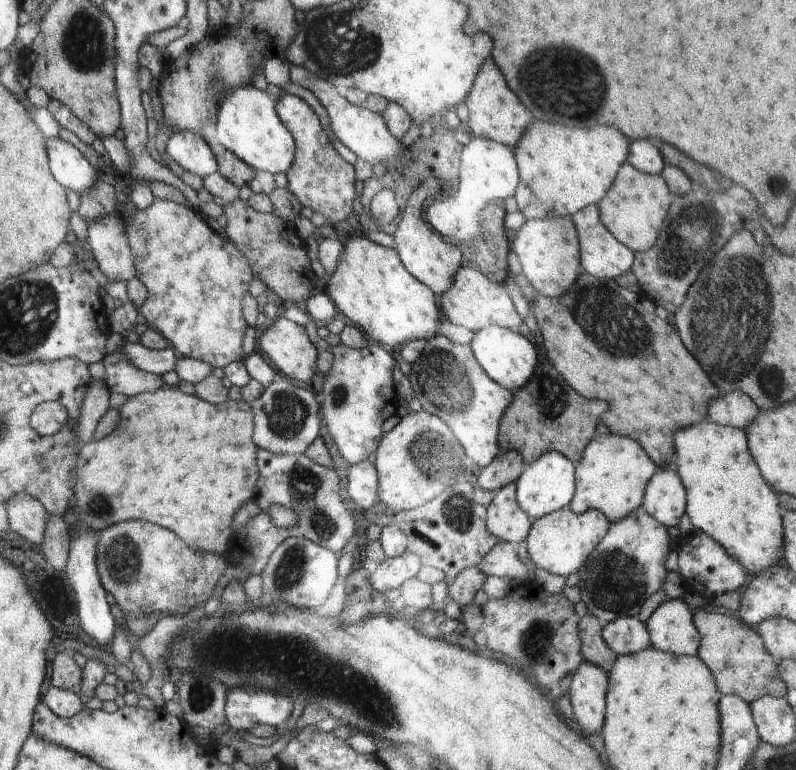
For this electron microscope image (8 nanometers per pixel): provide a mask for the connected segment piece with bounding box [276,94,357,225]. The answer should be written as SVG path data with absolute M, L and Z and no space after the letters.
M285 94L278 98L276 110L279 119L290 131L295 140L295 162L286 172L287 189L300 201L302 206L308 206L313 212L326 216L330 223L348 224L354 221L353 203L356 198L354 184L357 174L355 167L345 161L320 125L314 110L300 97Z

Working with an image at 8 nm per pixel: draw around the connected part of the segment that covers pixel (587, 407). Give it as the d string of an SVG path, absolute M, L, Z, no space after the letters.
M536 334L535 349L538 350L538 366L530 378L530 382L513 394L512 402L504 411L499 422L498 444L500 451L516 451L523 456L526 466L532 464L542 454L556 451L573 462L582 458L586 444L592 440L596 432L596 422L602 412L608 410L606 402L586 400L576 394L564 378L554 370L552 362L544 354L542 338Z

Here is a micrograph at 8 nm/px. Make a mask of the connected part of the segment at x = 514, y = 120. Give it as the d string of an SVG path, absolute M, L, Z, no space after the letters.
M490 58L482 64L472 84L472 90L468 92L464 101L469 112L468 121L464 127L469 133L474 137L482 137L508 145L512 149L522 138L528 122L532 120L532 114L526 110L520 98L506 86L502 72Z

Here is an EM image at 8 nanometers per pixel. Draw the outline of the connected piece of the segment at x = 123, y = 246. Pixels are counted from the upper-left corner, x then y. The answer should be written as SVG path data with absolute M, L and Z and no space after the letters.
M118 212L98 217L88 227L86 240L95 254L94 260L109 282L128 282L136 276L125 227Z

